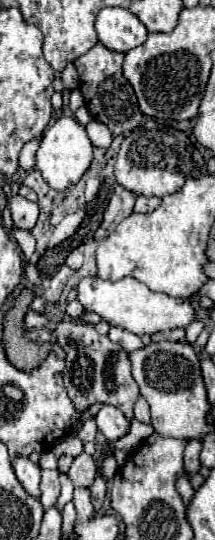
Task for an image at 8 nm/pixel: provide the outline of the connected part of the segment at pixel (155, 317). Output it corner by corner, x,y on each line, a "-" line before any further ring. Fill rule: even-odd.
84,277
74,287
74,291
76,291
76,299
82,303
86,311
98,313
112,327
122,327
136,335
144,335
144,333
152,335
166,329
188,327
196,319
196,311
192,309
188,299
174,299
164,293
154,293
144,283
132,277
124,277
116,283
102,281
100,277

